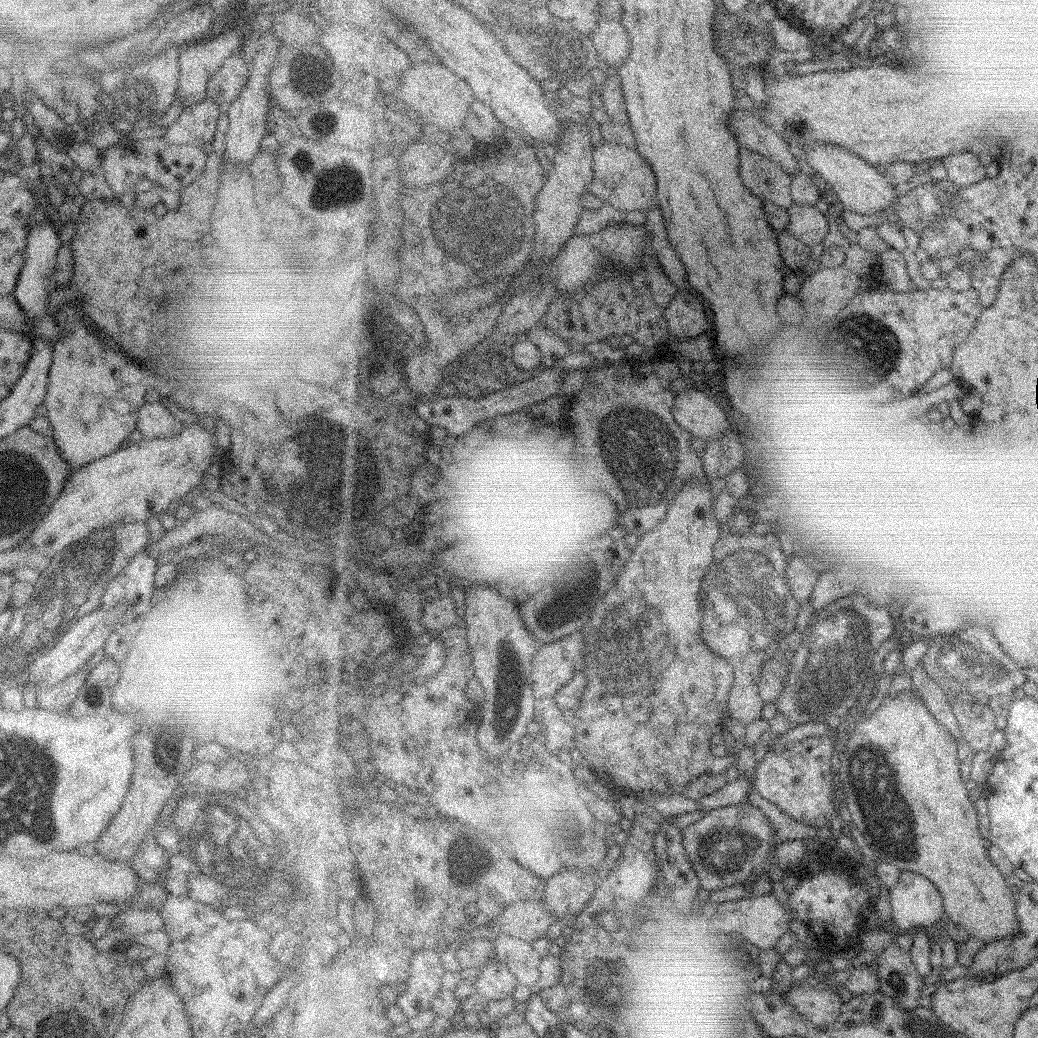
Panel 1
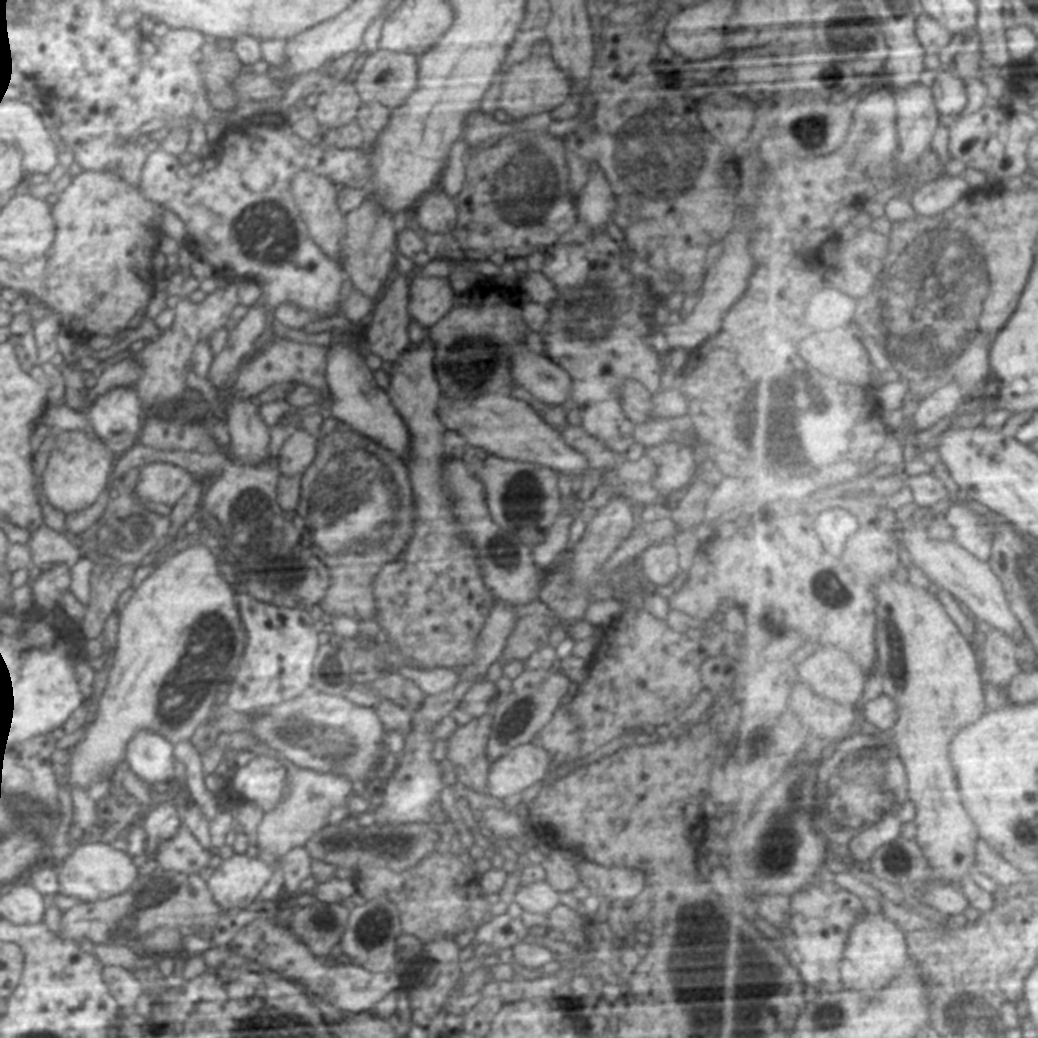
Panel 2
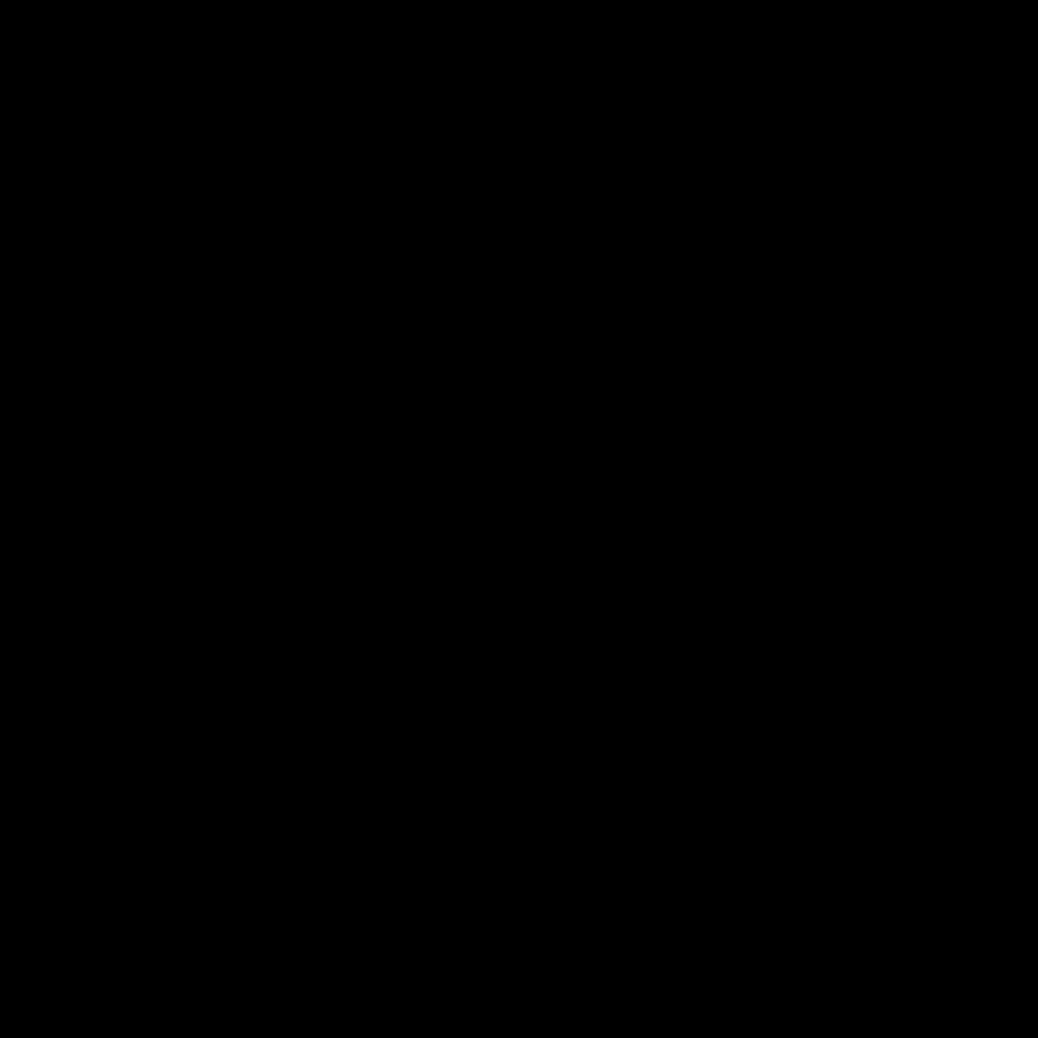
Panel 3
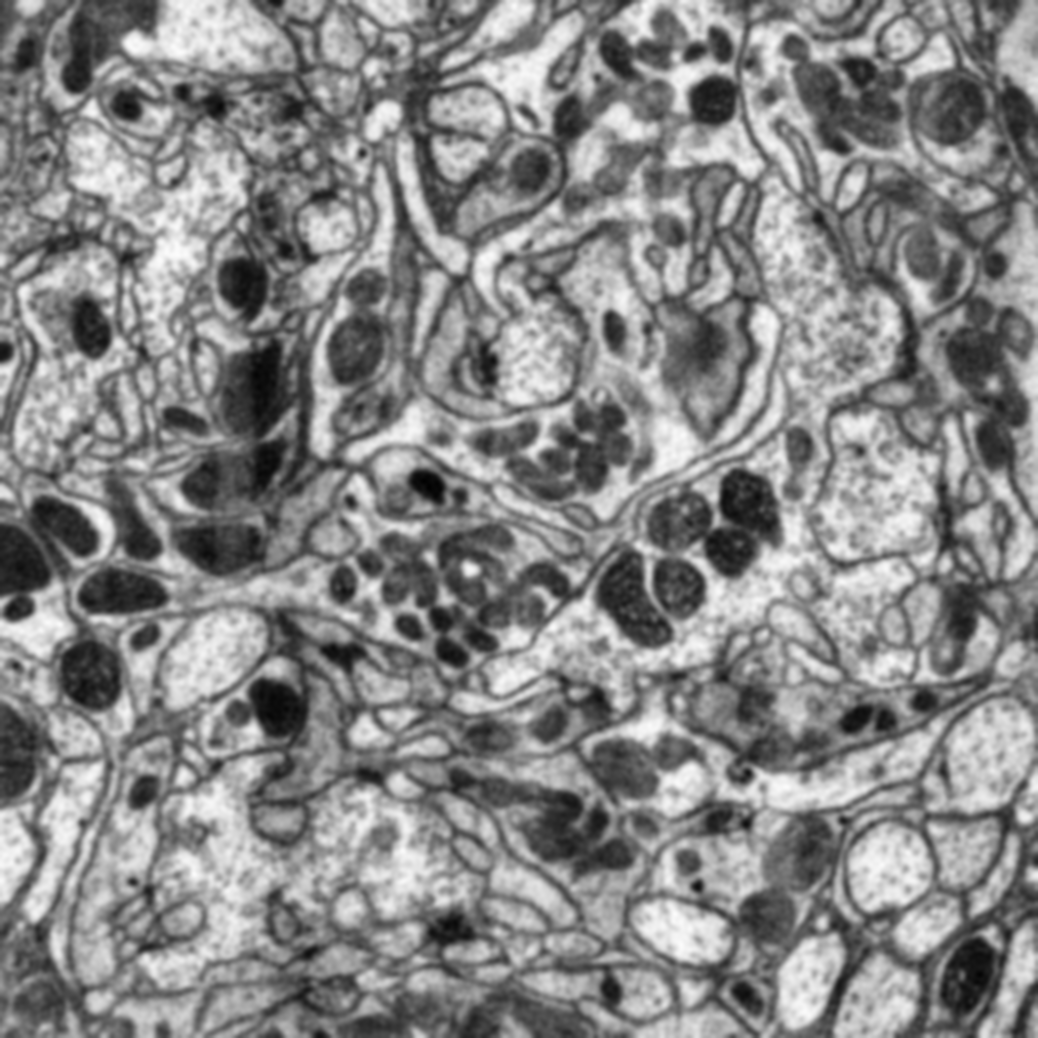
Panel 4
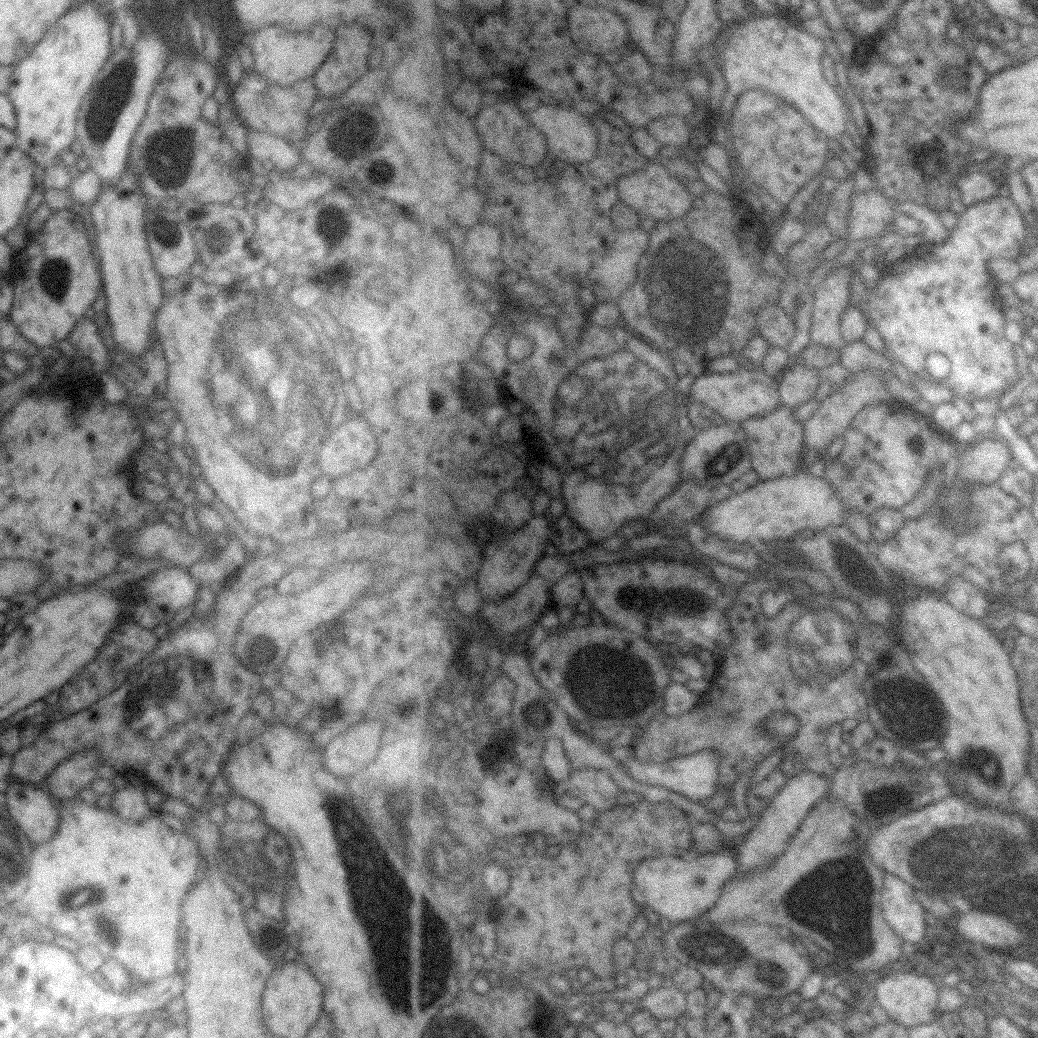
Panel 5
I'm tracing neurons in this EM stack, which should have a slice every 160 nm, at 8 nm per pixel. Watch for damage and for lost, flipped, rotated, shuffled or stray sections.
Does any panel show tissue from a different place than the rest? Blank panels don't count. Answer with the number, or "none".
4

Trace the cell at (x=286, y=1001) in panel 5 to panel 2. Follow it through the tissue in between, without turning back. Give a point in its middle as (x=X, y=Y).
(x=875, y=951)

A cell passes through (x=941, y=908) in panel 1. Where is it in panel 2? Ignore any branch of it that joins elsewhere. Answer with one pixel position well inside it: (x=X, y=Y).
(x=148, y=756)

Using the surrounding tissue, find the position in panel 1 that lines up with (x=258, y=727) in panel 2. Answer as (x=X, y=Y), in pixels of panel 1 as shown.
(x=813, y=838)

